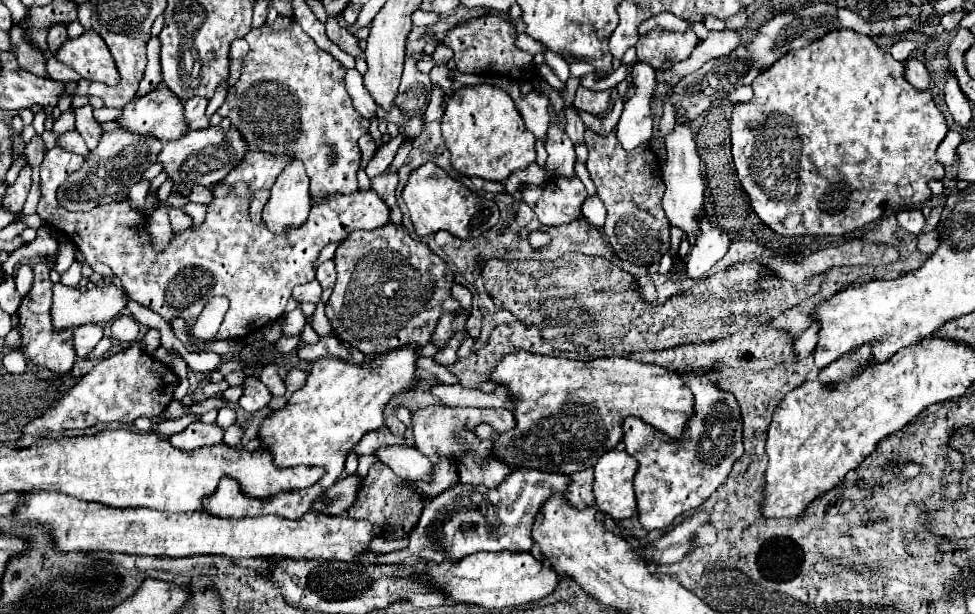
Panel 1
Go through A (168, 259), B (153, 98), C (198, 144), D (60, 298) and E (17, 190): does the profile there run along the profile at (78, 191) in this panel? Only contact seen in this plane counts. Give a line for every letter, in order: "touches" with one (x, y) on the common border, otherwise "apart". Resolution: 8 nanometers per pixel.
A: touches (80, 211)
B: touches (142, 135)
C: touches (158, 152)
D: apart
E: apart

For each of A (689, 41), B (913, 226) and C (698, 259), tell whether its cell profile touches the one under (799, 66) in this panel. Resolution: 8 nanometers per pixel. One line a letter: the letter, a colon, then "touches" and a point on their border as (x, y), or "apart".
A: apart
B: touches (908, 208)
C: touches (713, 225)

